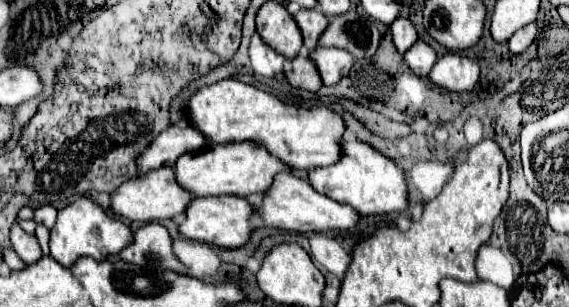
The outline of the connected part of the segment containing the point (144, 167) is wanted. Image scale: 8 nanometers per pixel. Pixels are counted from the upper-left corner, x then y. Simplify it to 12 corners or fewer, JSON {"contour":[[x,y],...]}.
{"contour":[[190,121],[166,127],[138,157],[146,173],[174,165],[208,141]]}

